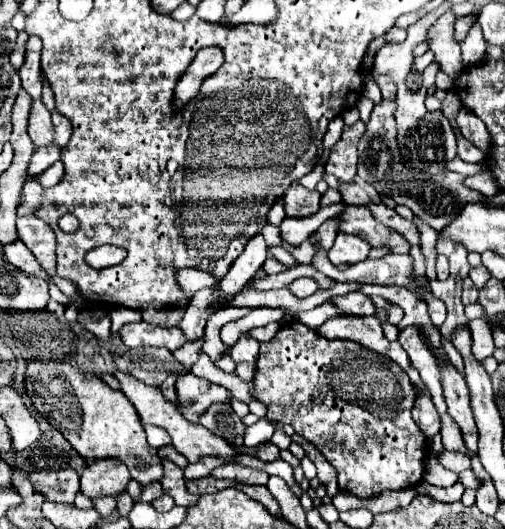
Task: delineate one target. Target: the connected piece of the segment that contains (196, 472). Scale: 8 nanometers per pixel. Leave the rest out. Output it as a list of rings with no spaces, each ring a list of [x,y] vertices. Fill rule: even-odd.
[[[203,458],[203,460],[199,460],[197,464],[187,464],[187,468],[185,468],[185,480],[187,480],[187,482],[201,480],[201,478],[209,476],[211,470],[217,468],[217,466],[221,466],[221,464],[223,464],[223,462],[217,460],[217,458]]]

